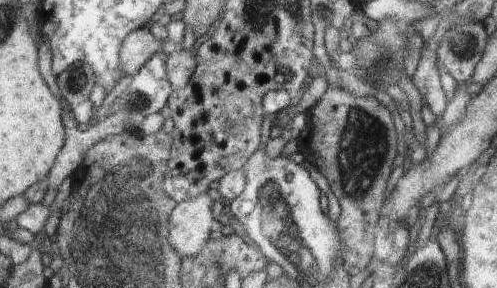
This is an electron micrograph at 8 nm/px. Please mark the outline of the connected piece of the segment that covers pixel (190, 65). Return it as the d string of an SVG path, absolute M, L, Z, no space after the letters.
M181 49L175 51L166 58L167 79L172 91L183 89L187 83L192 81L196 73L197 60L194 49Z

